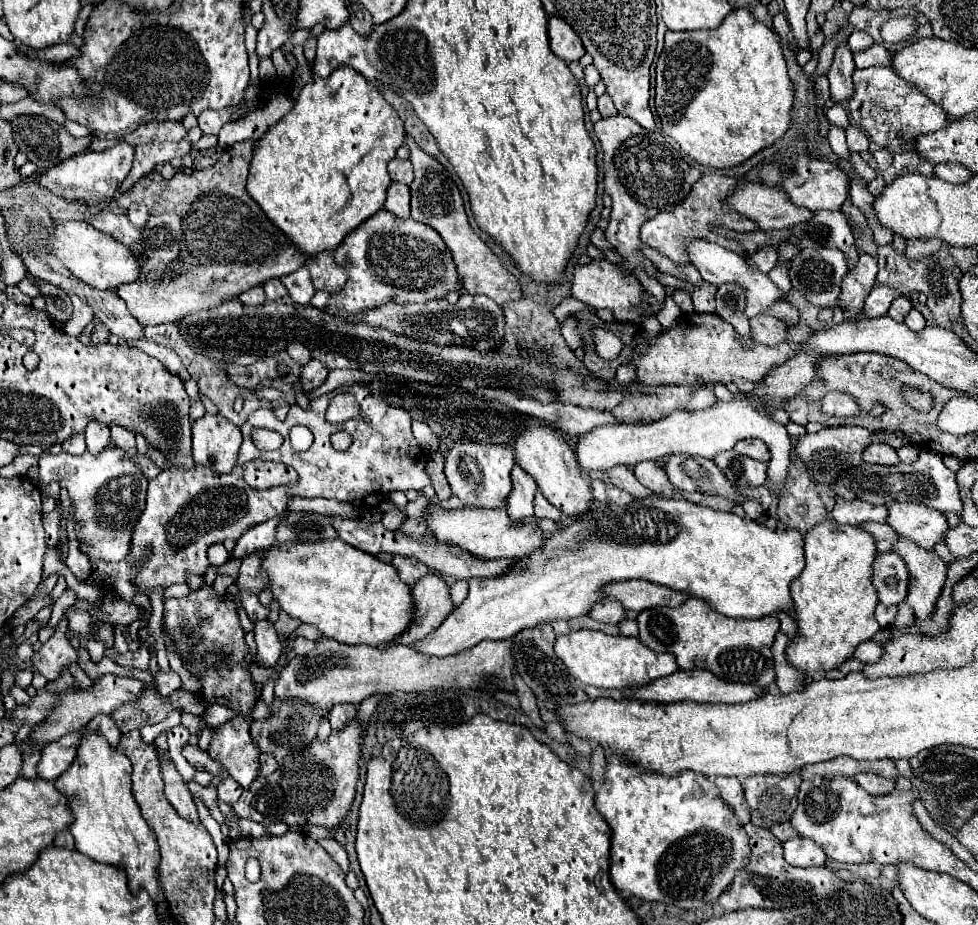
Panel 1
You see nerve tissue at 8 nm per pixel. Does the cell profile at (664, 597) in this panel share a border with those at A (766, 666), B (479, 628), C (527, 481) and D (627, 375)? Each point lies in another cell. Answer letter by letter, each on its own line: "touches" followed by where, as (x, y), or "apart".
A: touches (664, 605)
B: touches (644, 580)
C: apart
D: apart

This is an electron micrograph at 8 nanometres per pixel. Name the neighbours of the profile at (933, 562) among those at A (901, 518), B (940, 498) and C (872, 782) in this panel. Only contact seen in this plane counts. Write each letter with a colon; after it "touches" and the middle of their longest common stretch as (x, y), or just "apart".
A: touches (916, 544)
B: apart
C: apart

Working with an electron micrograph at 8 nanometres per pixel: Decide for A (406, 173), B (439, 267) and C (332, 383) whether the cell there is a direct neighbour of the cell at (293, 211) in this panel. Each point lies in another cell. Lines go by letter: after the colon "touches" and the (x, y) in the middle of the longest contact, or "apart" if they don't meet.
A: touches (388, 171)
B: touches (356, 227)
C: apart

